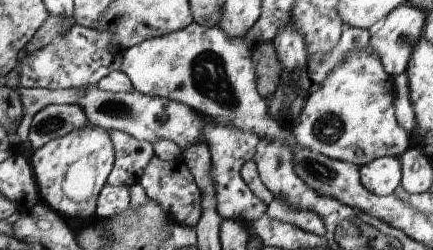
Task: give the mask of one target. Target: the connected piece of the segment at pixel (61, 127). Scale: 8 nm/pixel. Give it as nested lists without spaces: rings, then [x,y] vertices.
[[[51,104],[31,120],[28,142],[37,150],[49,140],[59,139],[73,129],[83,129],[87,124],[86,114],[78,105]]]

